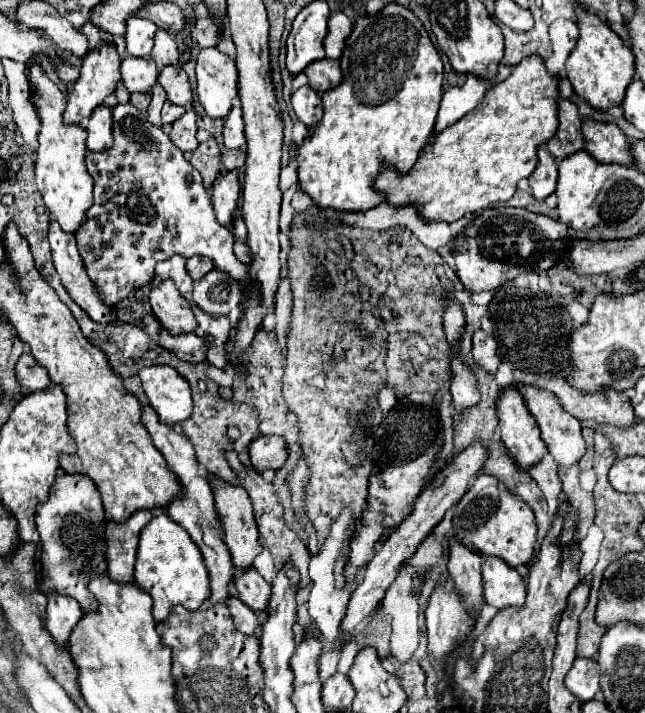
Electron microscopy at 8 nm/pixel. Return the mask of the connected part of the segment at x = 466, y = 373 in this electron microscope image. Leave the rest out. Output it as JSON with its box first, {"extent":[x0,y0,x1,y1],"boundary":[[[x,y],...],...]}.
{"extent":[450,357,480,411],"boundary":[[[454,357],[452,373],[454,373],[454,379],[450,385],[450,393],[454,399],[454,407],[458,411],[462,411],[462,409],[476,405],[480,401],[480,393],[476,389],[476,379],[474,379],[470,367]]]}

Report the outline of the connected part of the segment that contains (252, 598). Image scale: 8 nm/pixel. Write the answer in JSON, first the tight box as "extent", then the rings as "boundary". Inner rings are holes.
{"extent":[234,569,270,611],"boundary":[[[242,569],[240,575],[234,575],[234,585],[238,589],[238,597],[254,611],[268,609],[270,599],[270,583],[254,569]]]}

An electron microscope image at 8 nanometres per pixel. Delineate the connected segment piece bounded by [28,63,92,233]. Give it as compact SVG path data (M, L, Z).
M40 63L28 65L28 83L30 83L30 99L40 119L38 151L34 161L36 185L50 215L58 221L58 225L64 231L74 233L80 227L80 223L84 223L84 211L92 205L92 177L84 167L86 131L80 125L64 123L62 113L66 109L66 95L58 89L54 81L48 79Z

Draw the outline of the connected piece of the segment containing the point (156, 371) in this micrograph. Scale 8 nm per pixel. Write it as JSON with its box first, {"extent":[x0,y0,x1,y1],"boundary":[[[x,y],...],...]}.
{"extent":[138,365,192,425],"boundary":[[[152,365],[144,367],[138,377],[142,379],[142,389],[146,393],[148,403],[154,407],[154,411],[160,417],[160,423],[164,425],[174,425],[192,415],[192,397],[190,397],[190,385],[188,381],[170,365]]]}

